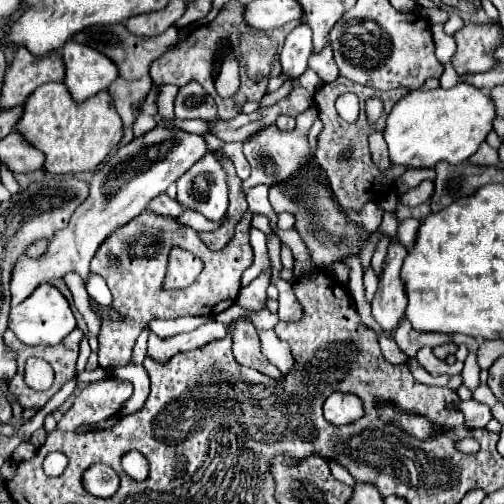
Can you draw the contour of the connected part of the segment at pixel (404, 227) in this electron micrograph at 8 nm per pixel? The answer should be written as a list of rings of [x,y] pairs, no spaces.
[[[406,218],[400,222],[398,226],[398,240],[404,244],[406,250],[410,250],[416,242],[416,236],[418,236],[418,228],[420,228],[420,222],[416,218]]]

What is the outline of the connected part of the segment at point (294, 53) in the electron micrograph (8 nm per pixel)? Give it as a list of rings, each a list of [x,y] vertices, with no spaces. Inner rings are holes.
[[[306,24],[294,28],[280,52],[282,72],[286,76],[300,76],[306,72],[308,56],[312,54],[312,30]]]

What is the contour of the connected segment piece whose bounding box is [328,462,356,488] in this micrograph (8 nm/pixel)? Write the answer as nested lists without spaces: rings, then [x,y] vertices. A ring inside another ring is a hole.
[[[328,462],[328,464],[330,464],[330,472],[332,472],[332,476],[334,476],[338,482],[342,482],[342,484],[354,488],[356,480],[348,474],[348,470],[344,470],[344,468],[342,468],[340,464],[336,464],[336,462]]]

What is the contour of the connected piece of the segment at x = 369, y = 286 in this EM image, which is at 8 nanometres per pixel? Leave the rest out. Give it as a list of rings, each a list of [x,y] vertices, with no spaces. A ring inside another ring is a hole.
[[[368,268],[366,274],[364,274],[364,286],[366,286],[366,292],[364,292],[366,294],[366,302],[372,304],[372,298],[374,298],[376,288],[378,288],[378,278],[376,278],[376,274],[374,274],[372,268]]]

